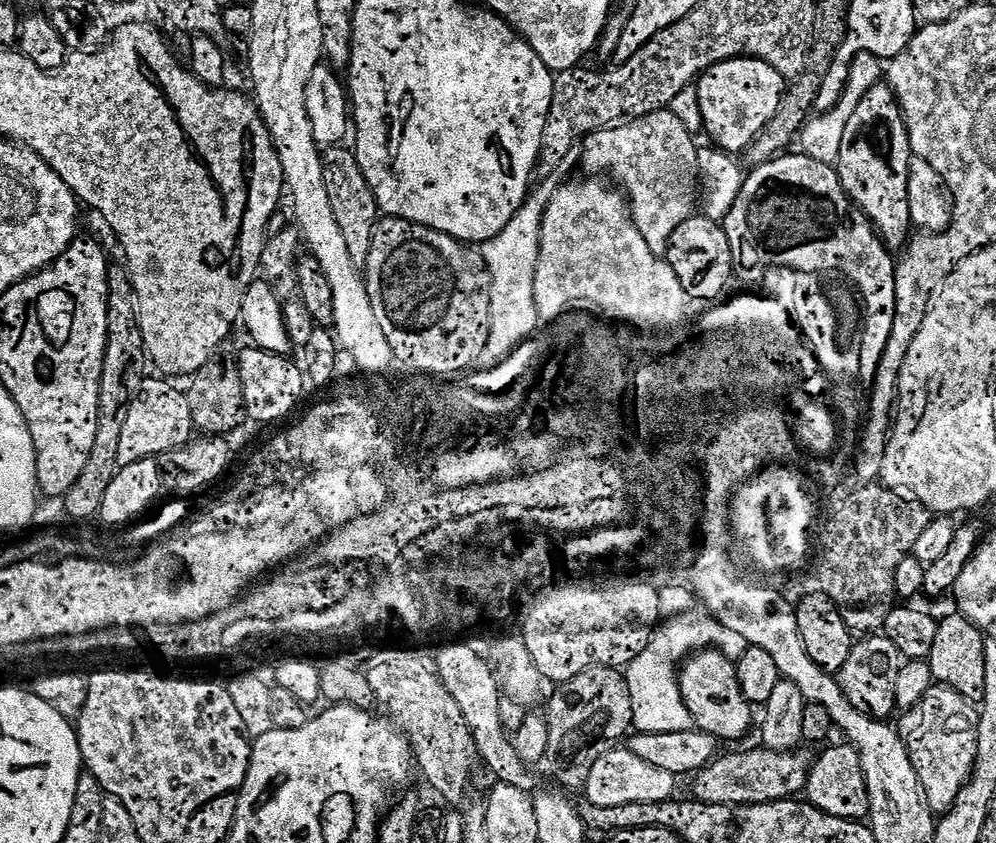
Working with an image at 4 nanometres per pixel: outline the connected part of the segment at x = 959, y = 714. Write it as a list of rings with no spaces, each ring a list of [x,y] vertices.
[[[933,686],[914,707],[900,717],[898,731],[918,774],[924,803],[933,813],[948,812],[976,765],[977,705],[954,690]]]

